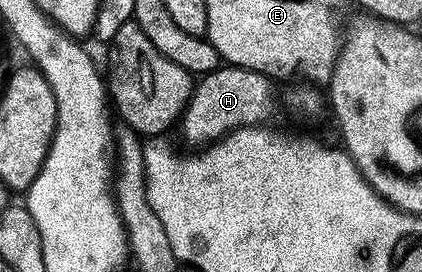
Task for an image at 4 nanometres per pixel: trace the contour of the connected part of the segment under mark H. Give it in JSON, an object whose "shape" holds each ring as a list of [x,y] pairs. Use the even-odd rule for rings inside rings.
{"shape":[[[223,64],[218,70],[202,75],[194,83],[191,99],[183,111],[181,127],[184,140],[199,148],[219,141],[242,126],[270,123],[270,118],[275,114],[275,90],[271,86],[274,86],[272,79],[267,75],[240,66]]]}

